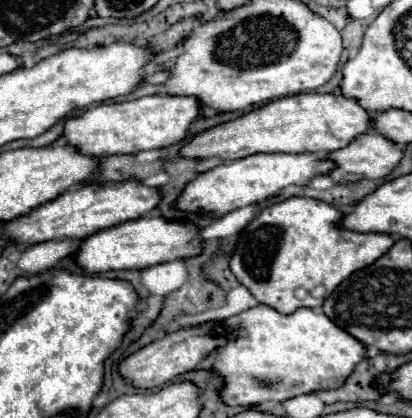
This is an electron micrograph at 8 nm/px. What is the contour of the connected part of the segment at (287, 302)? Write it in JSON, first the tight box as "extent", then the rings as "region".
{"extent":[230,197,394,315],"region":[[[290,197],[274,203],[240,233],[230,259],[230,271],[260,303],[278,313],[288,315],[300,307],[320,307],[340,281],[372,265],[394,243],[394,237],[384,233],[338,229],[340,217],[340,211],[318,199]]]}

